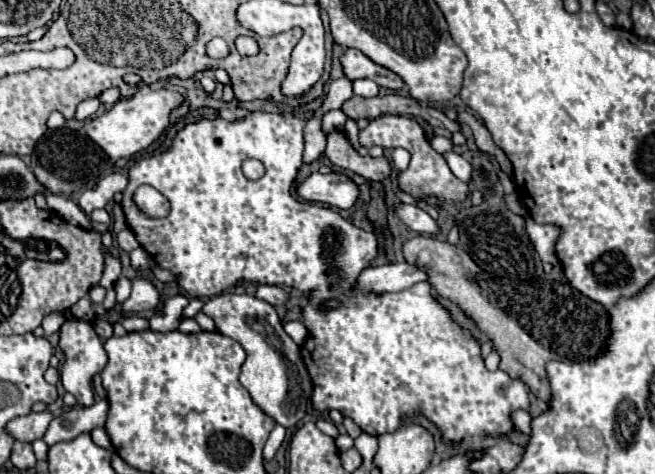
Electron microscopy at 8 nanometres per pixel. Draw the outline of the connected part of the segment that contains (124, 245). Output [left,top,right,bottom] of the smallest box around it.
[117,228,140,253]

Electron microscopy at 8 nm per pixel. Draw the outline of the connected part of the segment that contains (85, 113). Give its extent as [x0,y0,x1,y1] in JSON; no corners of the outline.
[76,98,100,120]

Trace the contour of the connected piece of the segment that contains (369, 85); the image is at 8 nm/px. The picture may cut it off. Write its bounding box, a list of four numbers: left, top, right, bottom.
[354,80,378,98]

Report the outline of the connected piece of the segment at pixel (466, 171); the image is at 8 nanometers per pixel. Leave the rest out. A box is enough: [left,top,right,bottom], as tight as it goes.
[444,152,472,182]

